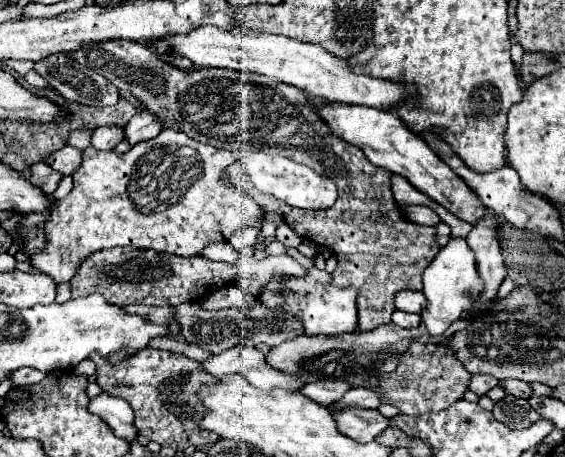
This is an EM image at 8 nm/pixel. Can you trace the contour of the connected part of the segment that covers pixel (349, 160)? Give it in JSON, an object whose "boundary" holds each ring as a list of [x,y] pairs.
{"boundary":[[[124,39],[102,41],[102,43],[96,43],[96,45],[84,45],[84,47],[80,47],[78,51],[68,53],[68,57],[74,59],[74,61],[78,61],[80,65],[86,65],[86,67],[94,69],[96,73],[108,77],[122,93],[130,93],[130,95],[134,95],[136,99],[140,99],[142,105],[146,105],[146,109],[154,111],[154,113],[164,121],[164,127],[180,129],[182,133],[186,133],[188,137],[196,139],[196,141],[200,141],[200,143],[214,145],[214,147],[224,147],[224,149],[230,149],[230,151],[264,151],[264,153],[268,153],[268,155],[284,155],[286,159],[292,159],[292,161],[296,161],[296,163],[300,163],[300,165],[310,167],[310,169],[312,169],[314,173],[318,173],[320,177],[332,179],[332,181],[336,183],[336,187],[338,187],[338,199],[336,199],[336,203],[334,203],[332,209],[326,209],[326,211],[320,211],[320,213],[304,213],[304,209],[292,209],[292,207],[288,207],[288,205],[284,205],[284,203],[280,203],[280,201],[276,201],[276,199],[272,199],[272,197],[270,197],[268,201],[274,203],[276,211],[284,217],[286,225],[288,225],[292,231],[296,231],[302,239],[310,239],[310,241],[314,241],[316,245],[330,247],[330,249],[338,255],[338,269],[332,273],[332,283],[334,283],[334,285],[340,285],[340,287],[350,287],[350,285],[352,285],[352,287],[358,287],[358,289],[360,289],[360,297],[358,297],[358,331],[372,331],[372,329],[376,329],[376,327],[380,327],[380,325],[384,325],[384,323],[390,323],[390,315],[392,315],[392,311],[394,311],[394,295],[396,295],[398,291],[402,291],[402,289],[420,291],[420,289],[422,289],[422,273],[424,273],[424,269],[428,267],[428,263],[432,261],[432,255],[436,255],[436,253],[440,251],[440,247],[438,247],[438,243],[436,243],[436,229],[434,229],[434,227],[422,227],[422,225],[416,225],[416,223],[412,223],[412,221],[406,219],[404,211],[402,211],[400,205],[394,201],[394,195],[392,195],[392,191],[390,191],[390,175],[392,175],[392,173],[386,171],[386,169],[382,169],[382,167],[372,165],[372,163],[364,157],[364,153],[362,153],[358,147],[354,147],[354,145],[346,143],[344,139],[336,137],[334,133],[330,133],[328,125],[316,115],[314,107],[308,105],[308,101],[306,101],[306,97],[304,97],[304,93],[302,93],[300,89],[296,89],[296,87],[292,87],[292,85],[284,85],[284,83],[274,83],[274,81],[270,81],[268,77],[260,77],[260,75],[256,75],[256,73],[236,73],[236,71],[232,71],[232,69],[192,69],[192,71],[182,71],[182,69],[178,69],[178,67],[174,67],[174,65],[164,65],[164,61],[156,61],[156,57],[152,57],[152,49],[144,49],[144,43],[124,41]]]}

